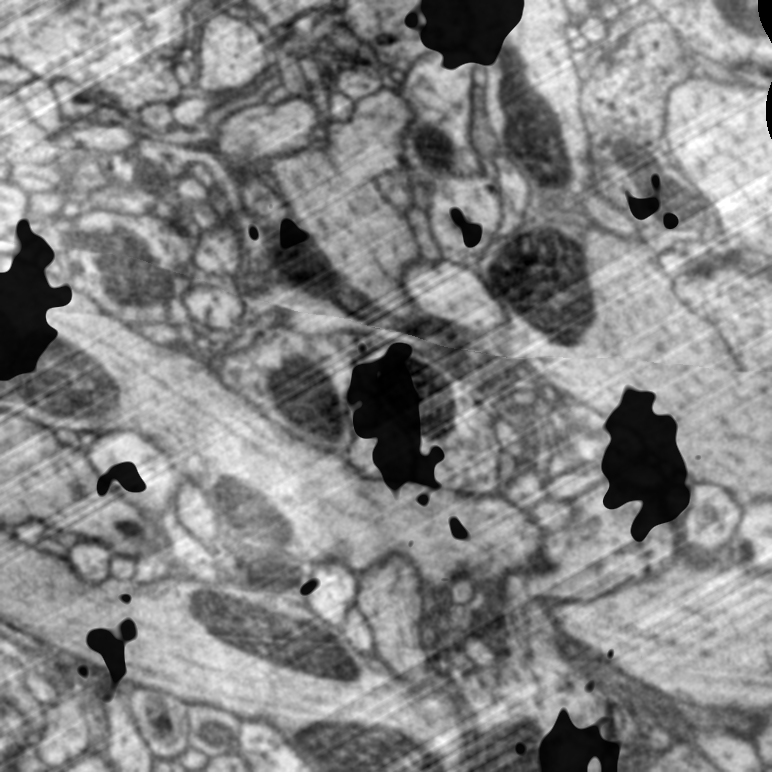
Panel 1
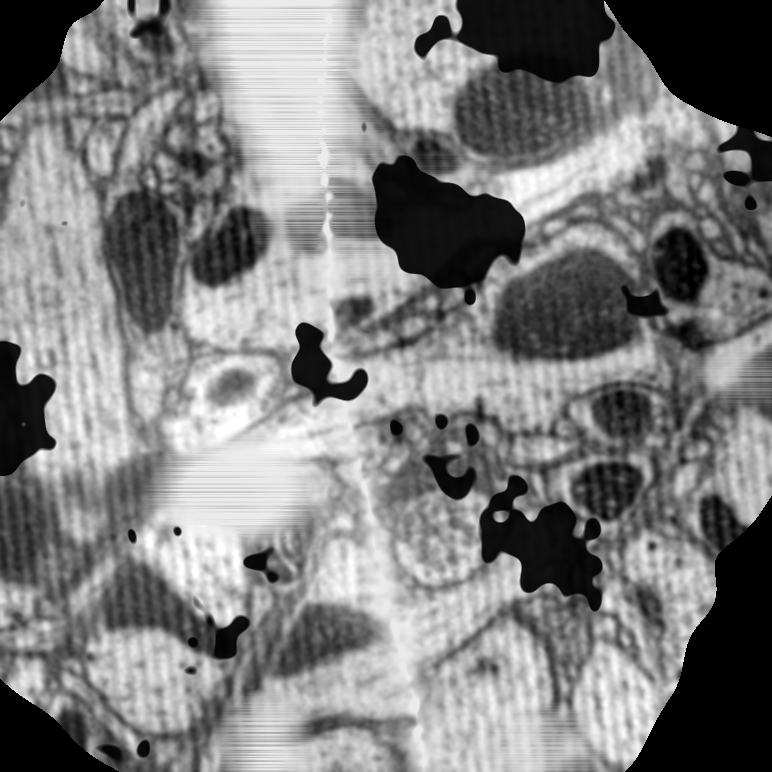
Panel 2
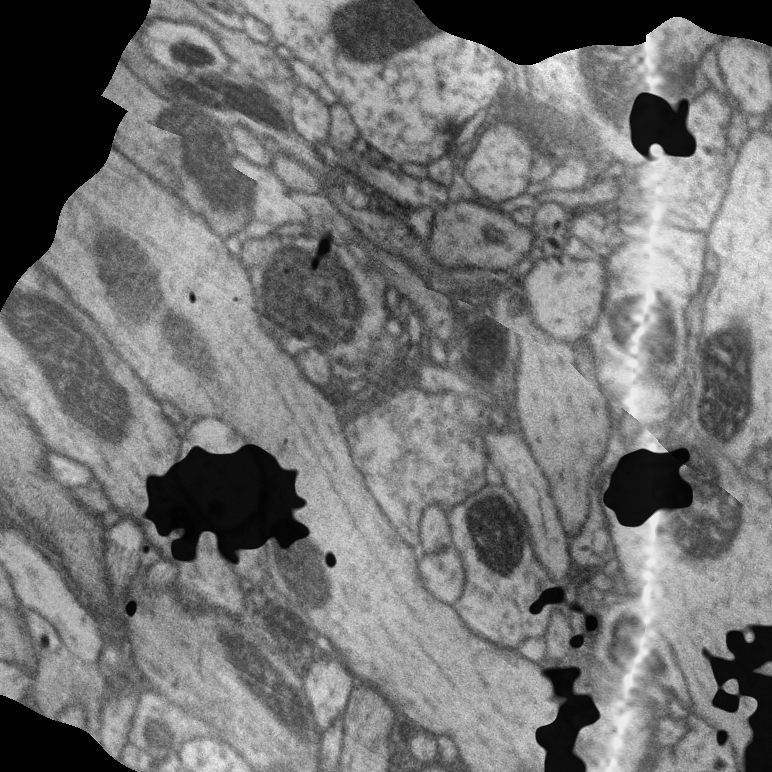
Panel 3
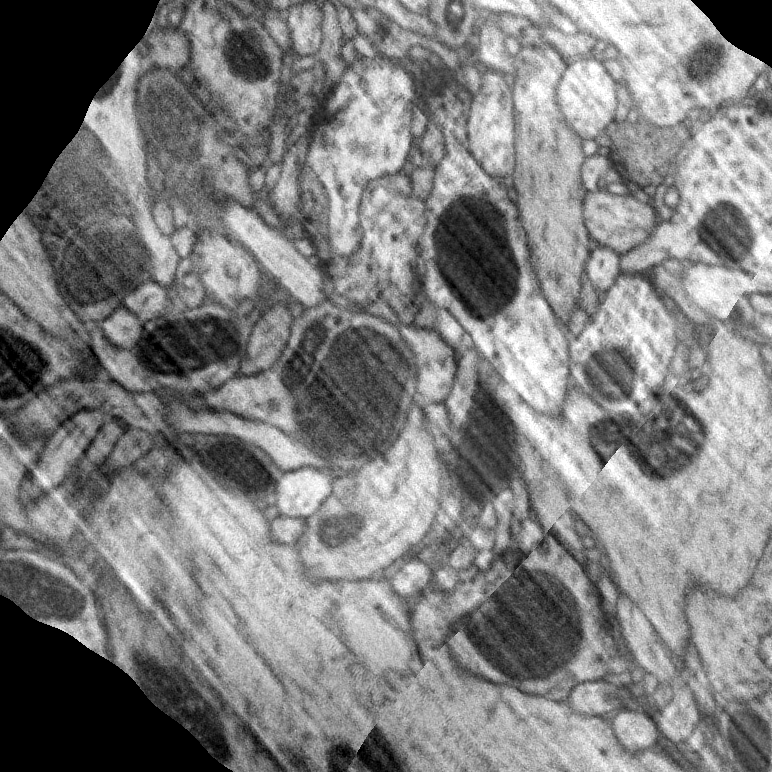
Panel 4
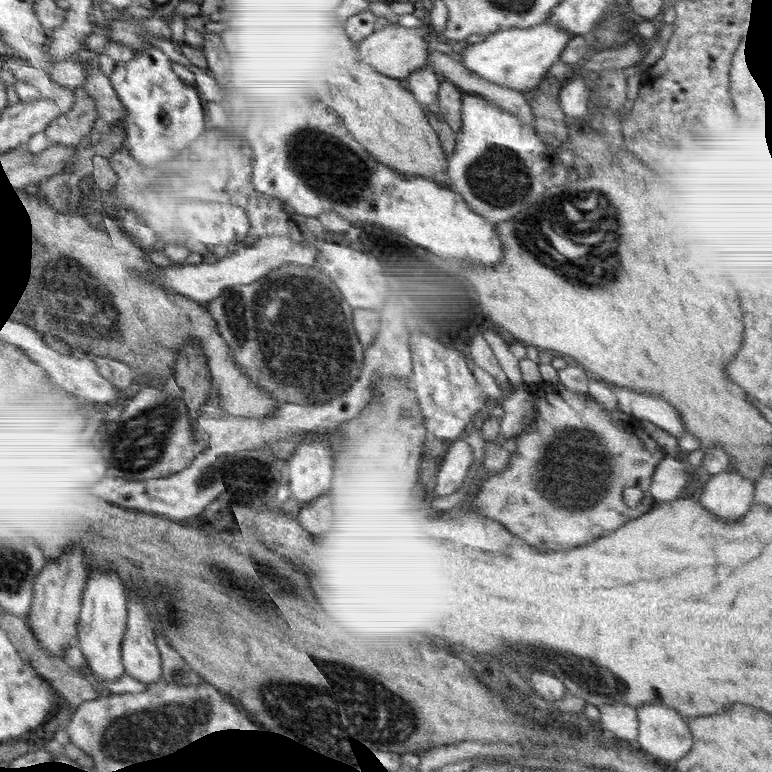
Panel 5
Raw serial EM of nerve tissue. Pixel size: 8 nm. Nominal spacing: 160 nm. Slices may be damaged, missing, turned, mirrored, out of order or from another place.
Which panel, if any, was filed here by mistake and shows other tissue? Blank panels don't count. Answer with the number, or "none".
2

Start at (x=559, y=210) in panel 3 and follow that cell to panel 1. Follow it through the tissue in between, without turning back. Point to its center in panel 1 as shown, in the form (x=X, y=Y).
(x=294, y=79)

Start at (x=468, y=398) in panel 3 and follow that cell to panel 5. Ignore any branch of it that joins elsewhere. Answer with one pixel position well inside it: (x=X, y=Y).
(x=292, y=333)

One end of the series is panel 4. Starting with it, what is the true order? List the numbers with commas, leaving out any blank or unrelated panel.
4, 5, 1, 3

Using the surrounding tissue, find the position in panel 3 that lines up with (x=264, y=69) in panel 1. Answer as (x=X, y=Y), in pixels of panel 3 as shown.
(x=525, y=180)

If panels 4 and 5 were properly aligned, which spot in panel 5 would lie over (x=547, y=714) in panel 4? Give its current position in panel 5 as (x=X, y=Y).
(x=640, y=525)

